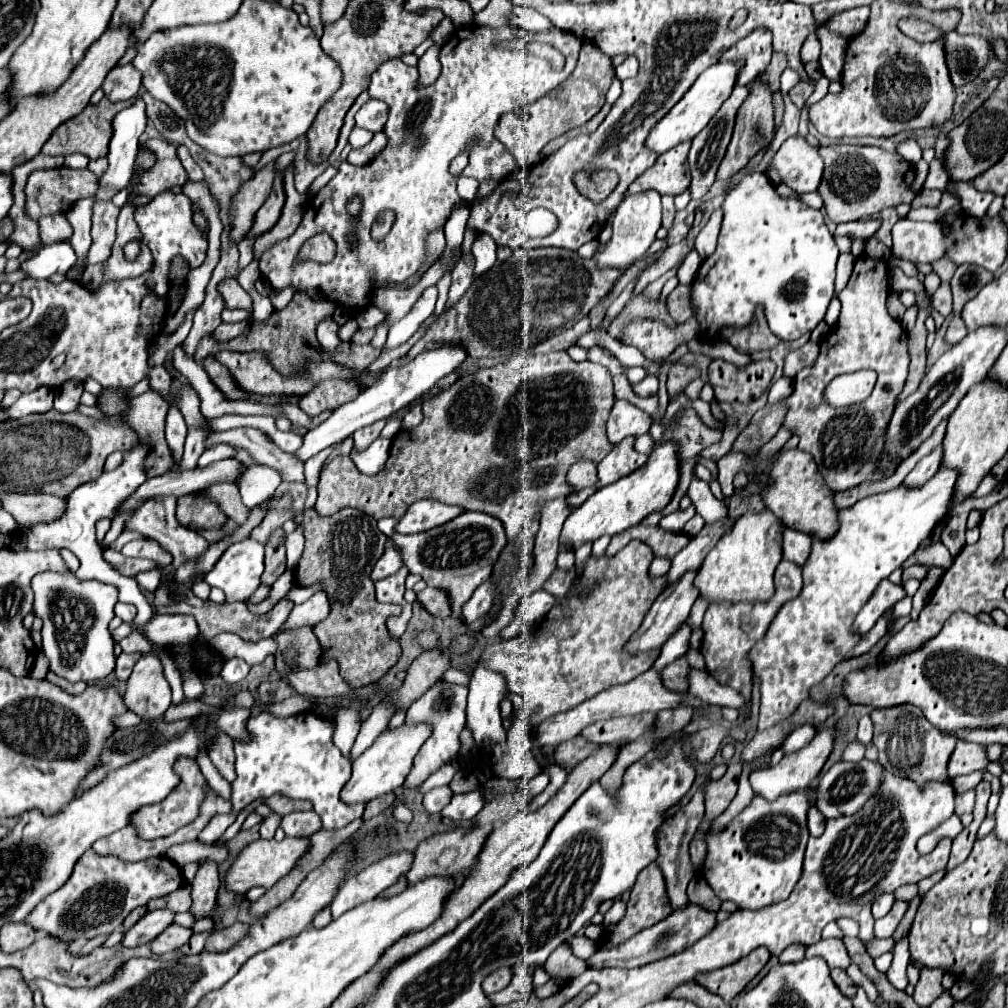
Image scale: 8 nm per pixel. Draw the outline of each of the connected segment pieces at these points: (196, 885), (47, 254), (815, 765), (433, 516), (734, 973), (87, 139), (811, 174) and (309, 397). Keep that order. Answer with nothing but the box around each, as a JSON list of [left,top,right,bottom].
[[190,861,220,919],[20,243,78,279],[750,727,842,801],[396,499,466,533],[694,947,770,1003],[42,99,130,159],[770,135,824,193],[298,379,360,415]]

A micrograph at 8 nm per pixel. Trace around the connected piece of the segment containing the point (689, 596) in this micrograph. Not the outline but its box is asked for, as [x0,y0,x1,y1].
[626,571,698,651]

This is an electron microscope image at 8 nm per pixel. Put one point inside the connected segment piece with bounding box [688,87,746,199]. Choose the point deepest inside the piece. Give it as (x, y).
(709, 145)

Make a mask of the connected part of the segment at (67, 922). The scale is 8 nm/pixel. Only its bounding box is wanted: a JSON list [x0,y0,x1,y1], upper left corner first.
[24,849,184,943]

